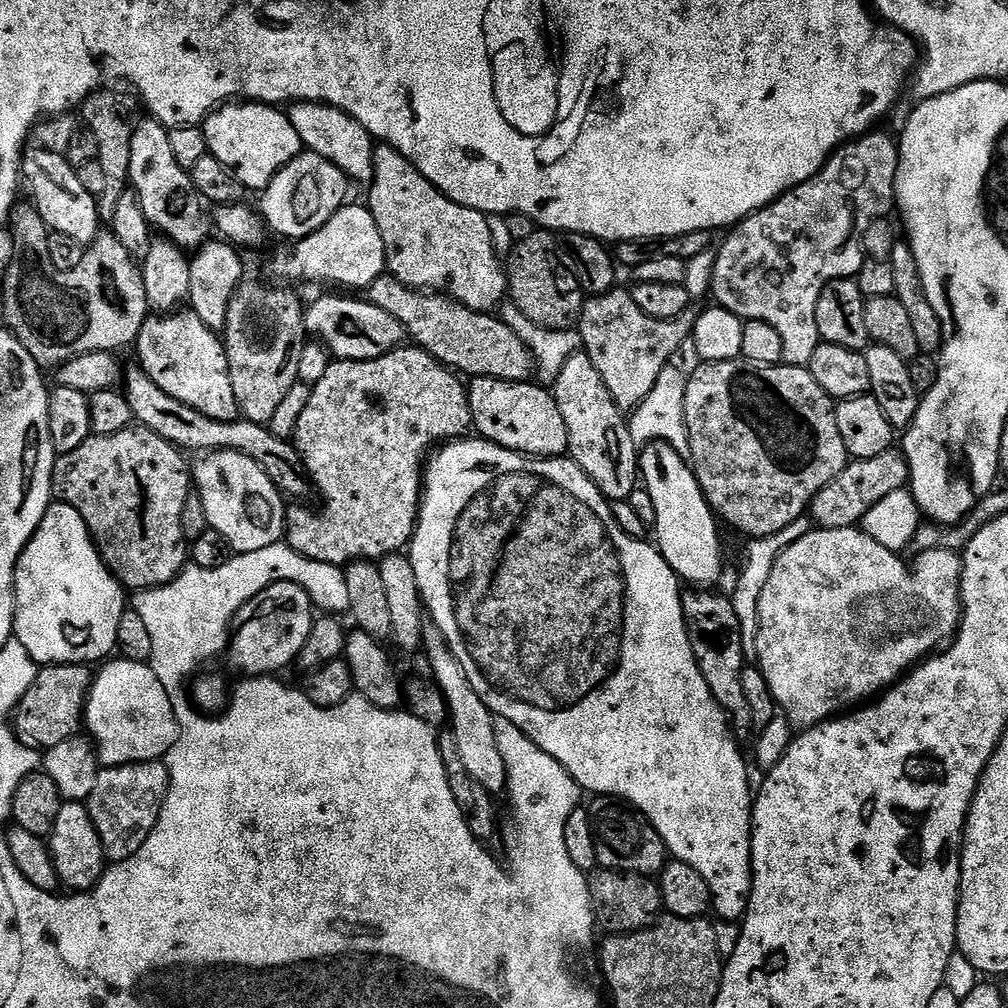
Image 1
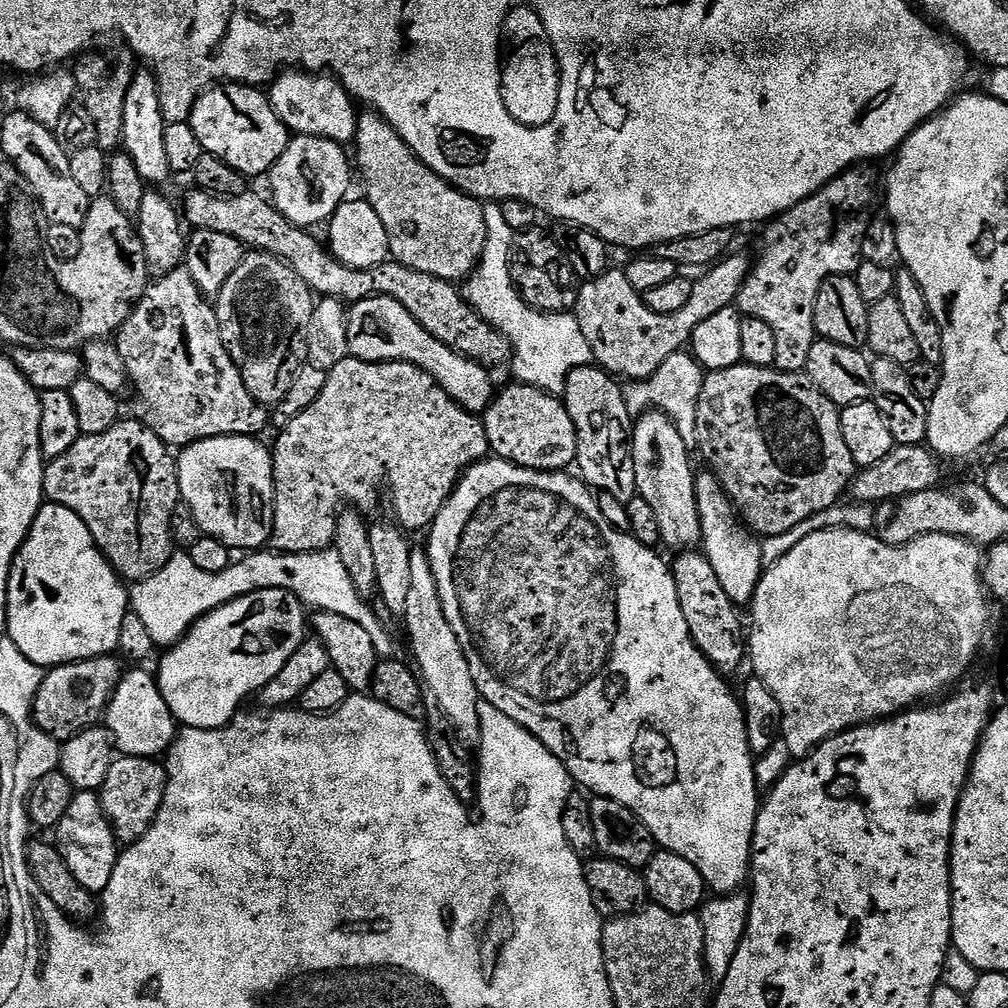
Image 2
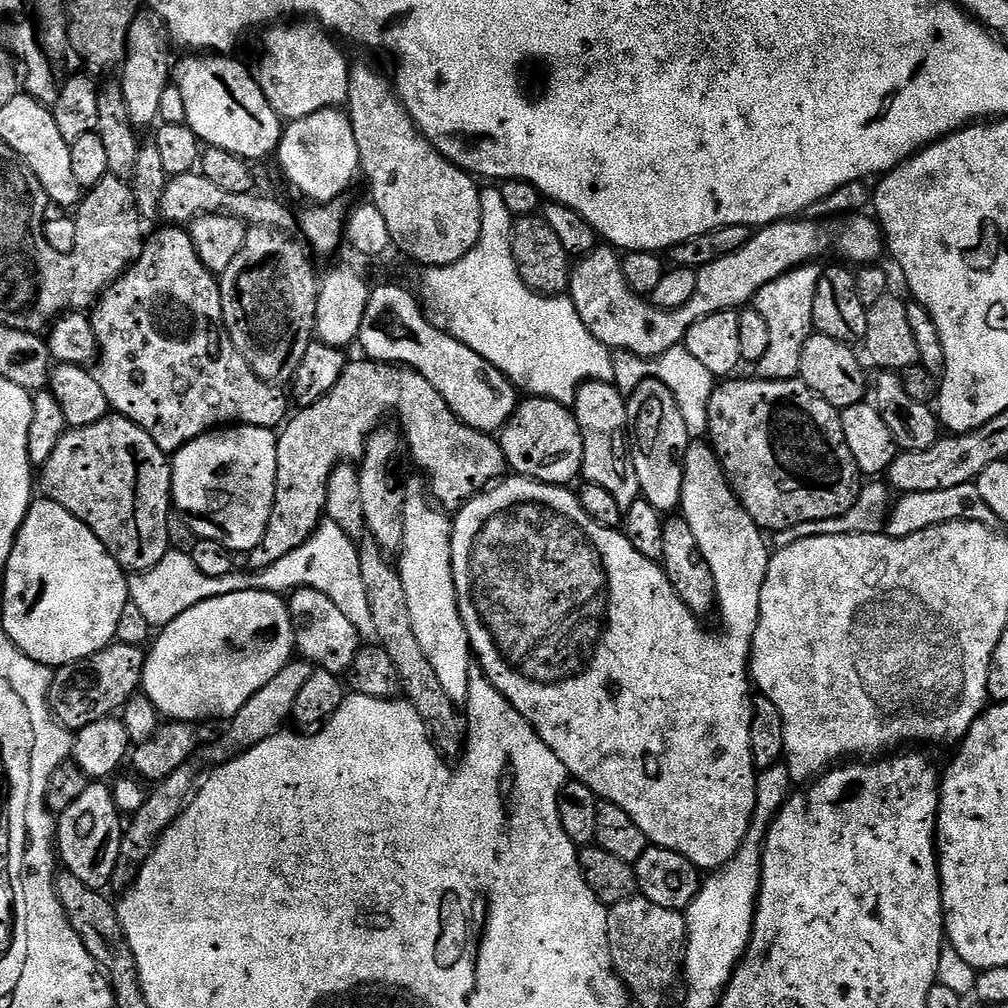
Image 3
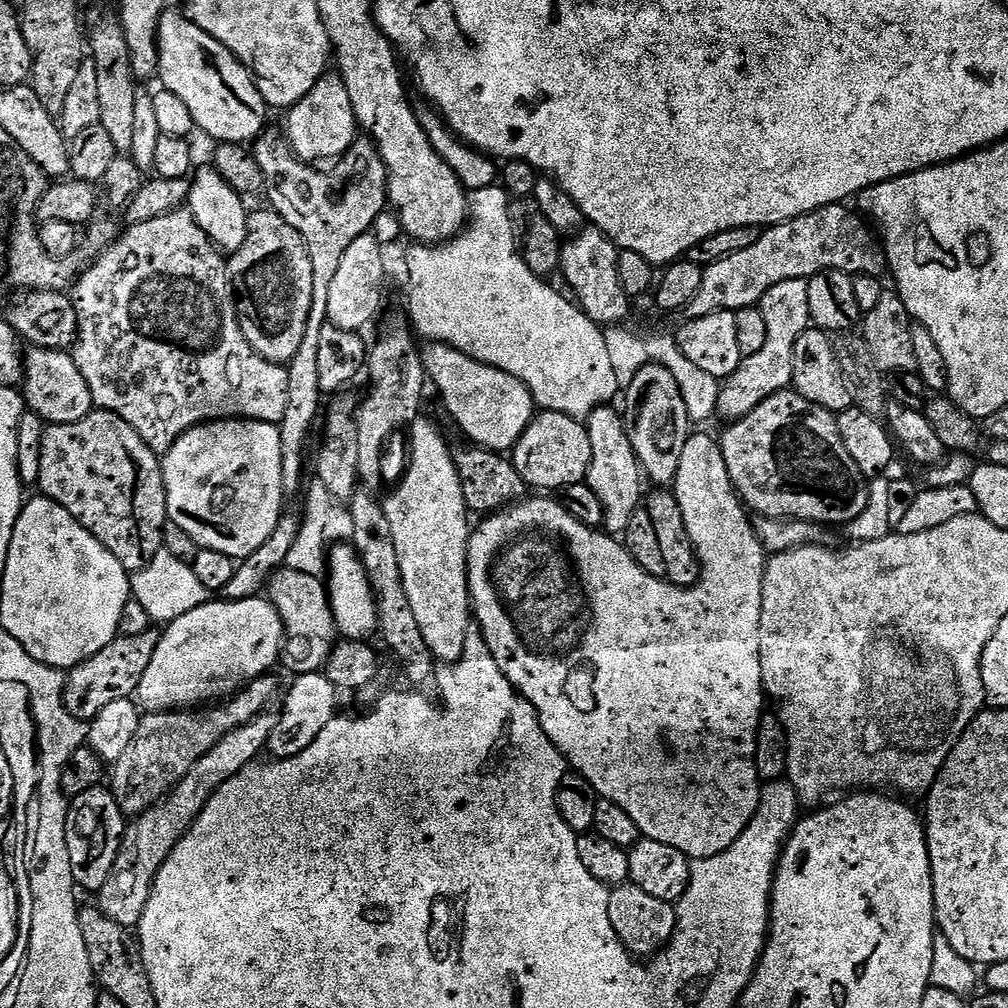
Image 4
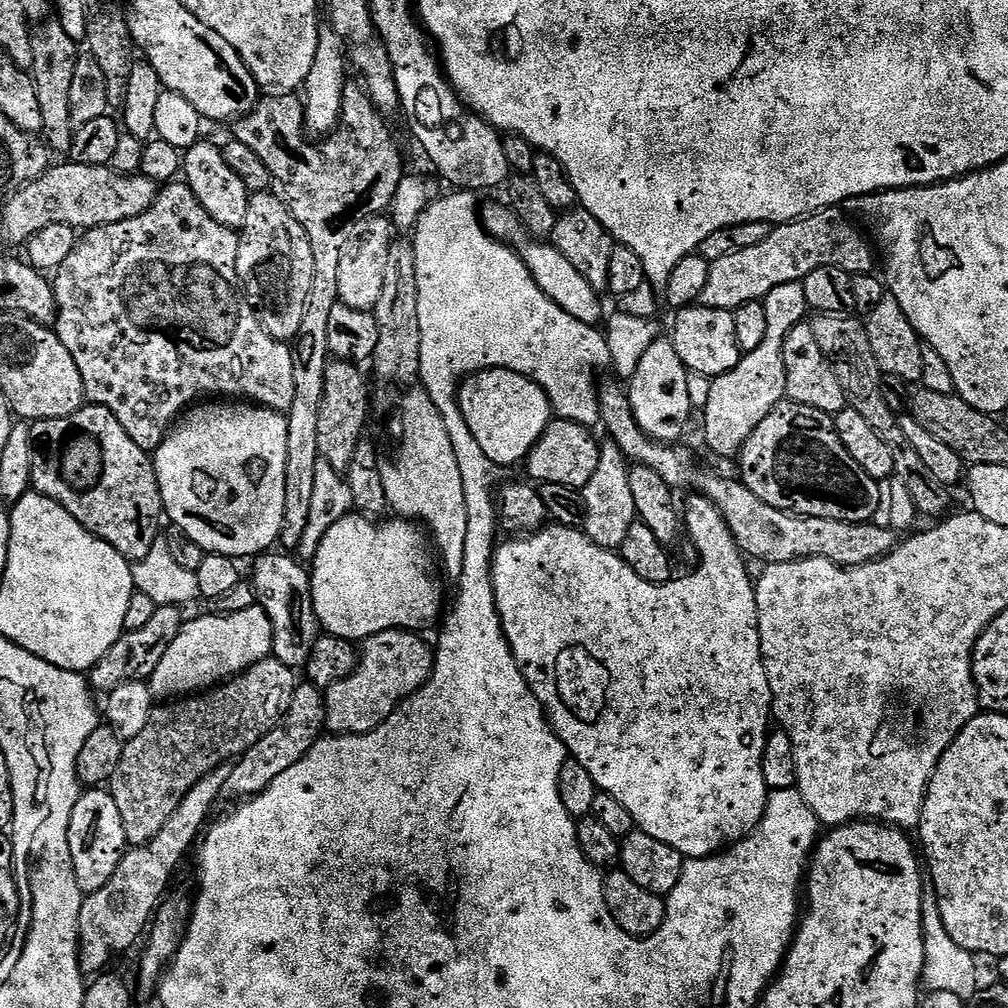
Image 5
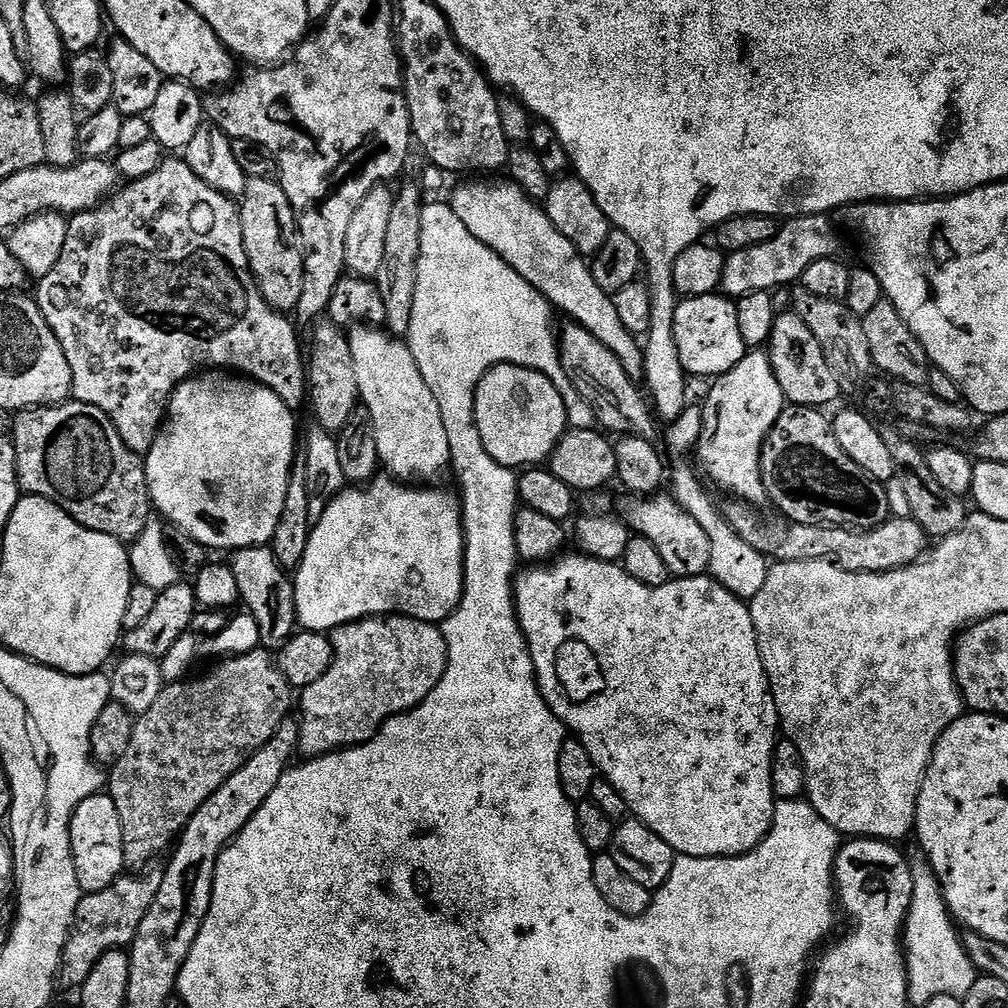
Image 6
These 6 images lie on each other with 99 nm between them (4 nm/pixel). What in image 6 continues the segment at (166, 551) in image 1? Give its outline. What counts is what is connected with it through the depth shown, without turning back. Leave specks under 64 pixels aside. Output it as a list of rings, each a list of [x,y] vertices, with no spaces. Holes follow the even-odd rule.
[[[65,402],[63,404],[54,404],[47,408],[30,408],[15,417],[16,425],[10,429],[12,437],[12,445],[16,451],[18,458],[18,483],[21,489],[29,496],[41,496],[50,502],[54,502],[62,510],[66,510],[72,517],[82,526],[86,526],[90,530],[98,530],[102,534],[110,534],[114,539],[121,542],[131,542],[138,538],[138,534],[142,534],[142,530],[146,526],[146,522],[153,515],[154,505],[152,503],[152,495],[148,493],[148,479],[146,478],[146,470],[144,469],[144,460],[134,450],[130,450],[126,446],[126,442],[122,442],[122,438],[118,434],[118,430],[114,426],[114,422],[110,417],[98,410],[98,406],[90,406],[79,402]]]

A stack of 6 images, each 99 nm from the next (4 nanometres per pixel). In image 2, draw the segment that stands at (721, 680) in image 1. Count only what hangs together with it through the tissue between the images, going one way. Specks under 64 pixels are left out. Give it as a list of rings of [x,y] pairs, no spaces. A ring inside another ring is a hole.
[[[680,554],[676,561],[671,561],[672,581],[676,584],[676,593],[680,609],[684,615],[684,624],[688,627],[688,633],[692,636],[692,641],[696,643],[696,649],[711,662],[712,667],[721,673],[729,674],[740,663],[746,660],[746,644],[742,639],[742,628],[740,632],[740,616],[737,605],[733,604],[732,599],[722,590],[718,578],[714,574],[714,566],[710,566],[707,556],[697,554],[697,556],[688,556],[692,554]]]

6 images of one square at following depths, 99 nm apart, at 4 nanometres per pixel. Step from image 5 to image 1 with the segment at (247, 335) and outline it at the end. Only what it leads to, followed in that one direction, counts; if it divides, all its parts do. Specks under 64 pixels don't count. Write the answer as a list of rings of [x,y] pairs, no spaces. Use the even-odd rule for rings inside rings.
[[[176,310],[171,314],[149,315],[134,345],[139,367],[170,398],[178,398],[186,406],[214,418],[218,422],[235,420],[240,407],[228,377],[228,359],[223,339],[208,328],[198,314]]]

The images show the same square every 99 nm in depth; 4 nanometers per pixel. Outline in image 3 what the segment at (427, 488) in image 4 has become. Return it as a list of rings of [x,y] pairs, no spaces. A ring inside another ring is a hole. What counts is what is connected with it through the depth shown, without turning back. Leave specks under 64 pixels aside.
[[[408,494],[404,497],[404,529],[398,553],[398,571],[406,590],[406,606],[410,608],[410,626],[414,630],[414,638],[418,638],[422,654],[426,654],[434,674],[438,674],[442,690],[446,690],[448,697],[456,702],[459,696],[461,699],[468,695],[470,674],[474,670],[472,643],[468,640],[466,626],[460,617],[454,590],[452,520],[444,517],[447,515],[433,507],[429,497],[424,496]]]

